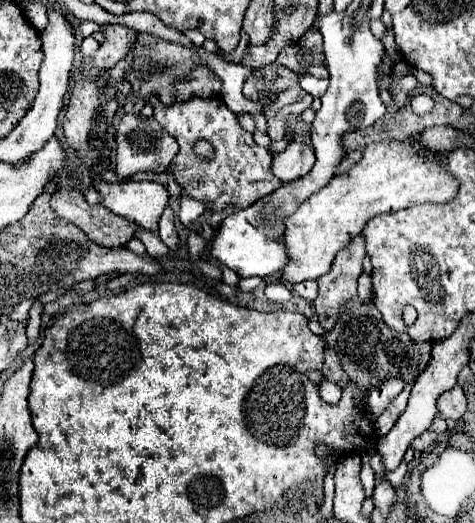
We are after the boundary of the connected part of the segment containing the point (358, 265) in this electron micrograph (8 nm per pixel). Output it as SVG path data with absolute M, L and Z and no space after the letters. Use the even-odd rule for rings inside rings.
M362 236L354 238L346 250L338 252L334 264L328 274L320 276L318 282L318 298L314 308L318 312L320 324L326 330L332 330L340 318L342 306L352 300L356 292L356 280L362 274L362 260L366 256L366 248Z

